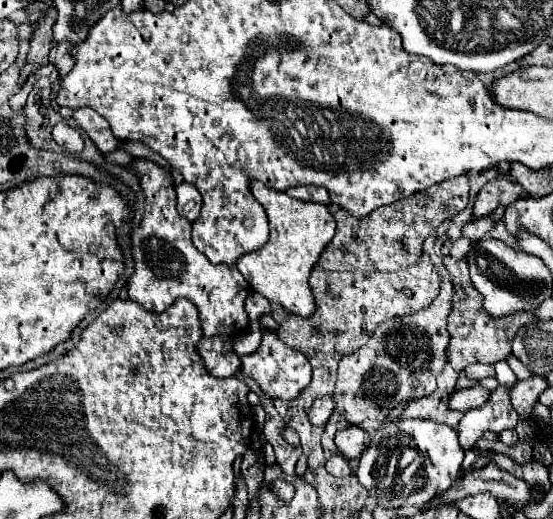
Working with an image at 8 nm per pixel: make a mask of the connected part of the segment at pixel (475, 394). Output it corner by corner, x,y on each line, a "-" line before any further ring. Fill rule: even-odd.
473,386
473,388
457,390
449,398
449,408
451,410
467,412
467,410
473,410
473,408
483,406
489,400
489,396
491,396
491,390
487,390
483,386

